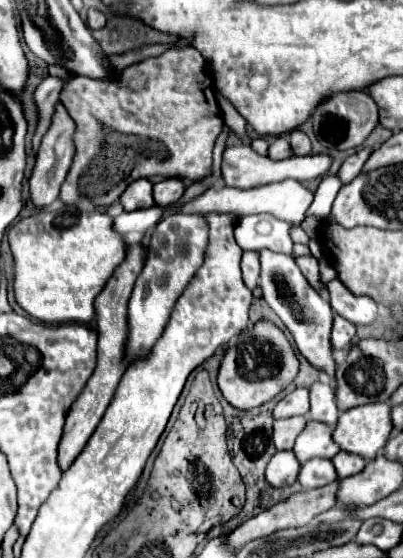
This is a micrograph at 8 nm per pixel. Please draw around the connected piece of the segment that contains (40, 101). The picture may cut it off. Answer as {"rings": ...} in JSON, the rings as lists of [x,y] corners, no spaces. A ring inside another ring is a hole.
{"rings":[[[46,77],[34,91],[34,105],[38,111],[38,121],[36,121],[36,133],[32,139],[34,145],[34,155],[38,153],[40,141],[44,137],[44,133],[48,131],[50,123],[52,123],[52,115],[56,111],[56,103],[58,103],[58,95],[62,89],[62,81],[58,77]]]}

